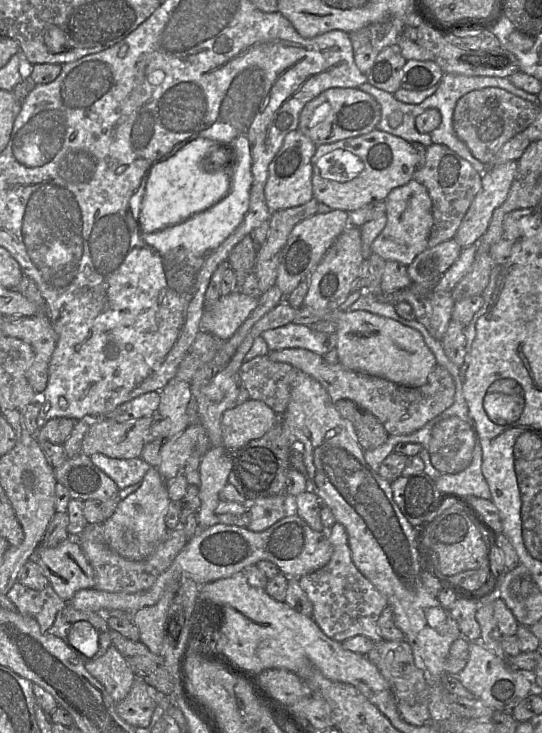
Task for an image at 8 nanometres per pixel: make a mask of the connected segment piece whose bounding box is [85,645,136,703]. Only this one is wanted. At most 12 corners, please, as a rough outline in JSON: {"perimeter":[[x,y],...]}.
{"perimeter":[[113,645],[85,669],[114,703],[123,701],[136,681]]}

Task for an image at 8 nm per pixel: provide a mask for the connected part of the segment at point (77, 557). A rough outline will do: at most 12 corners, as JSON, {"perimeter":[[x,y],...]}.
{"perimeter":[[76,539],[40,545],[31,559],[56,594],[71,602],[95,587]]}

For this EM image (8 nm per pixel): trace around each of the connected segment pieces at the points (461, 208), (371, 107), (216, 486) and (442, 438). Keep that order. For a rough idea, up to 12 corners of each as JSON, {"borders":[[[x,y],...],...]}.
{"borders":[[[444,144],[413,178],[432,201],[428,247],[454,238],[481,175]],[[360,88],[309,101],[298,130],[317,146],[377,128],[381,106]],[[211,447],[198,469],[200,529],[219,524],[215,510],[228,484],[231,452]],[[451,416],[435,424],[427,450],[441,474],[471,463],[473,421]]]}

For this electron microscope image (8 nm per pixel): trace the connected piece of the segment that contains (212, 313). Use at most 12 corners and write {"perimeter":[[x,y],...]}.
{"perimeter":[[221,296],[204,307],[200,331],[227,341],[258,297]]}

